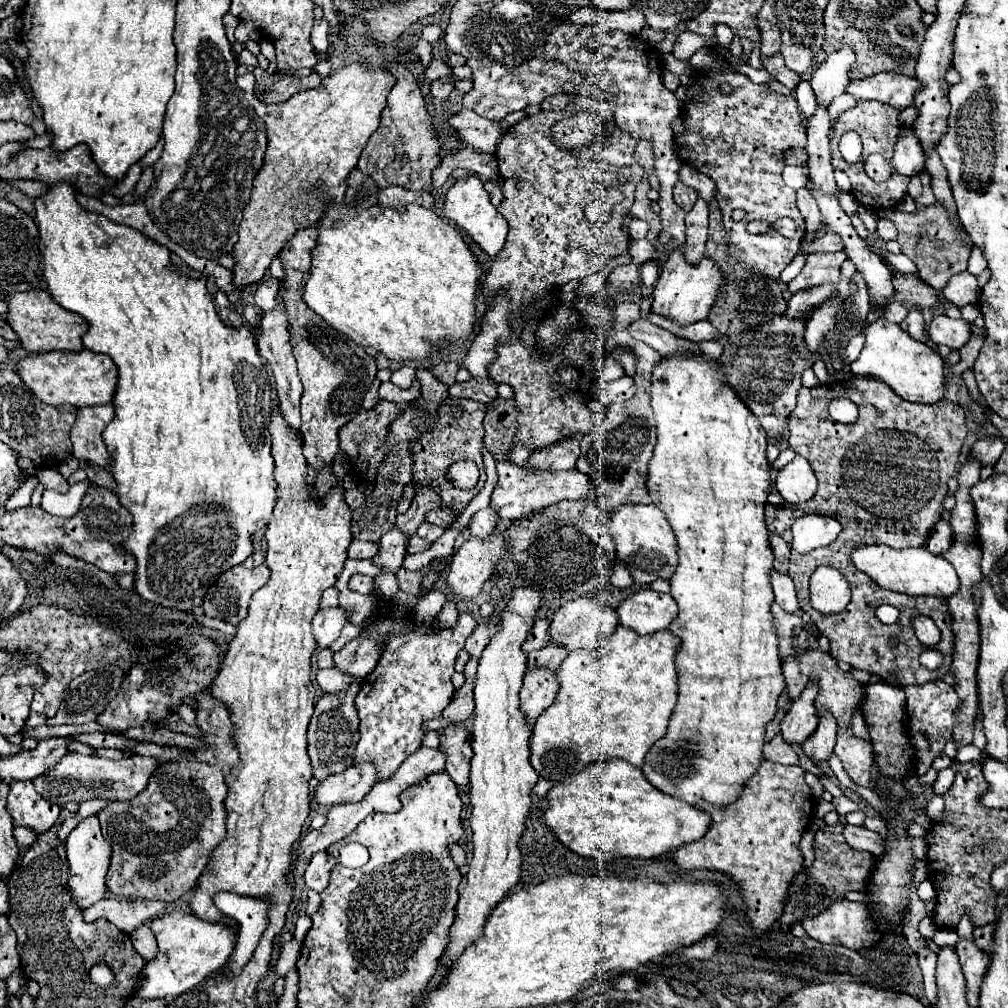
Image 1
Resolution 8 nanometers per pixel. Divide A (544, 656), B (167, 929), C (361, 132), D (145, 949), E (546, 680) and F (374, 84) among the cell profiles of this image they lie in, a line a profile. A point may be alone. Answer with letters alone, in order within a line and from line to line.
A
B
C F
D
E

